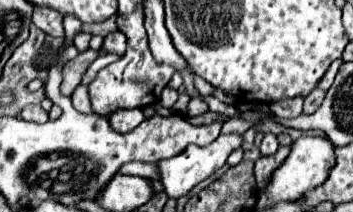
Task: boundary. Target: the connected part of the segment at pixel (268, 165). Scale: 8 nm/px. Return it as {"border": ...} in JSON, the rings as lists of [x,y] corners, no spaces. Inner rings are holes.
{"border":[[[280,146],[276,154],[272,154],[272,156],[262,156],[262,158],[256,160],[256,170],[254,170],[254,174],[256,174],[258,188],[262,188],[262,186],[266,184],[266,180],[268,180],[270,174],[274,172],[274,168],[278,168],[278,166],[286,160],[288,152],[290,152],[290,146]]]}

